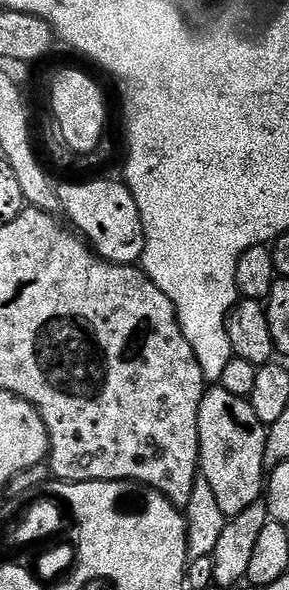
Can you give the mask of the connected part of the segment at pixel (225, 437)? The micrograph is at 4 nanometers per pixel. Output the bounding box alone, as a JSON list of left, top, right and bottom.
[199,387,267,519]

